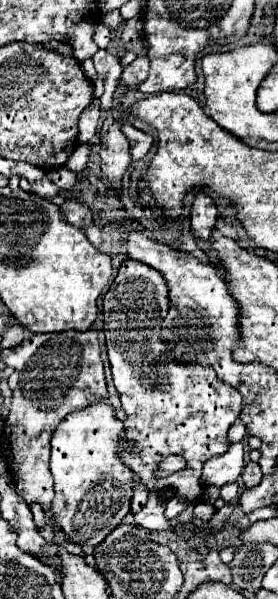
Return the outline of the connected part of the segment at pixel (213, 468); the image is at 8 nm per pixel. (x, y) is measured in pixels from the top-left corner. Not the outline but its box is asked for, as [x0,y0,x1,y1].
[201,443,245,485]

